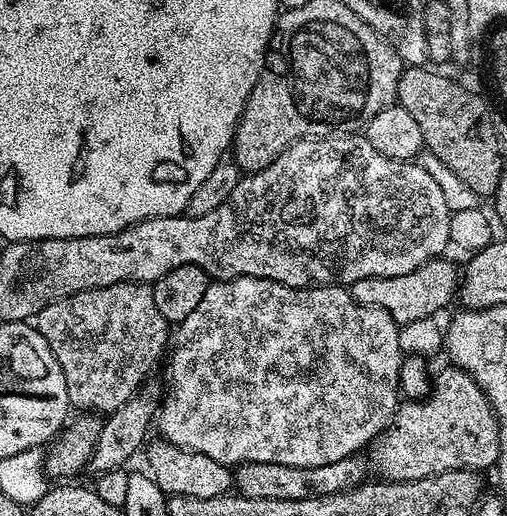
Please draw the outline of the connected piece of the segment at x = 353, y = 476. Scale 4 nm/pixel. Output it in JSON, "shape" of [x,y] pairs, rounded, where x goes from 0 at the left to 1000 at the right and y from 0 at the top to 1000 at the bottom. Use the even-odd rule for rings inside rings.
{"shape":[[[708,882],[684,884],[667,895],[651,895],[643,903],[611,903],[609,907],[548,903],[540,895],[475,899],[462,915],[462,946],[471,959],[485,965],[517,967],[607,967],[667,957],[671,952],[682,952],[720,934],[730,907],[710,890]]]}

